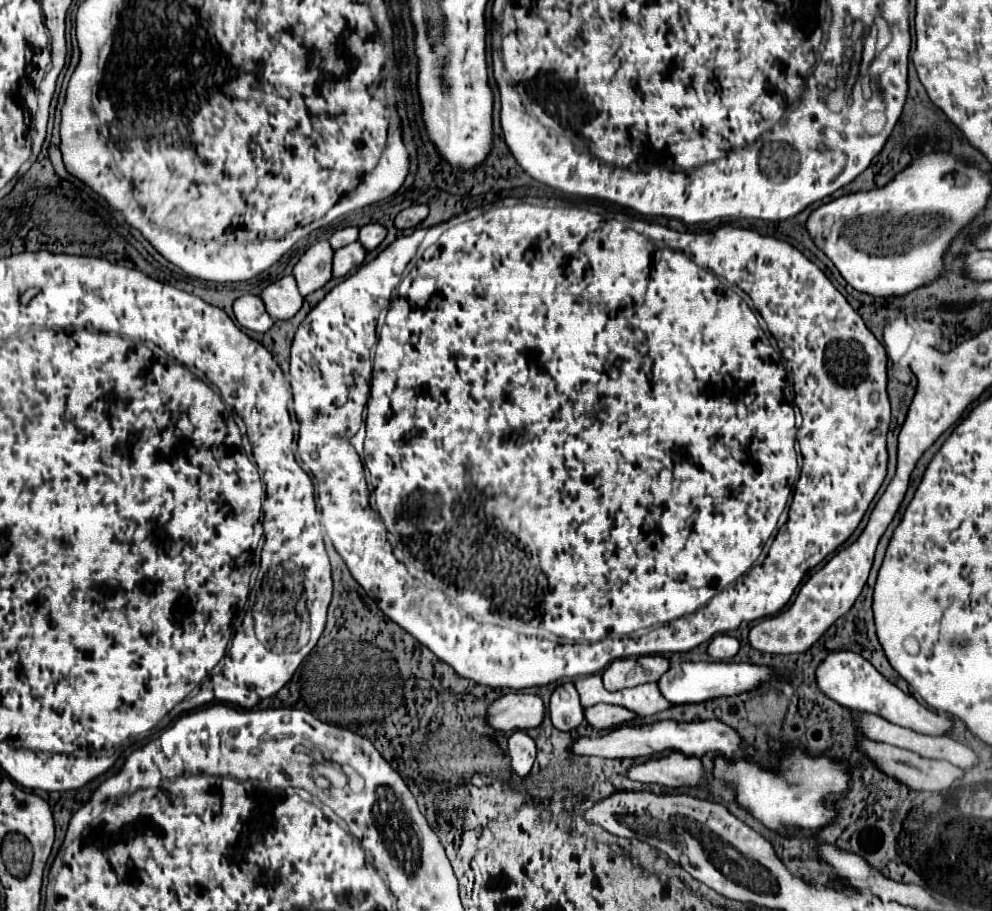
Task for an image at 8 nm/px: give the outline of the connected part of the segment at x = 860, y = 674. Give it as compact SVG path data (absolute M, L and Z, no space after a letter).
M851 650L829 652L827 658L817 666L815 676L817 676L819 690L827 698L831 698L837 704L847 706L851 710L877 714L893 724L911 728L911 730L927 734L927 736L949 736L953 730L953 720L947 714L939 714L939 712L933 712L933 710L927 710L925 706L921 706L915 698L907 696L895 684L891 684L881 672L875 670L875 666L869 660L865 660L857 652L851 652Z

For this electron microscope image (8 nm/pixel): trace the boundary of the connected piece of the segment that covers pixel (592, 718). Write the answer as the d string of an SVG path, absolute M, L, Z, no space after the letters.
M595 704L585 708L585 720L595 730L611 730L617 728L629 720L633 720L635 714L629 712L623 706L609 706L609 704Z

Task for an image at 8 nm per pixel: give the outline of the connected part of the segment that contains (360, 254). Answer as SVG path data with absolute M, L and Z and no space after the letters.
M353 242L345 248L335 250L333 254L333 278L343 278L347 276L351 270L355 270L357 266L363 264L367 252L361 248L359 242Z

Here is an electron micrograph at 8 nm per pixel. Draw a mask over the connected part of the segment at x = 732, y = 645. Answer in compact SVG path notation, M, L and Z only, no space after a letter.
M719 634L711 640L709 648L707 648L707 654L713 658L713 660L731 660L739 650L739 640L733 638L733 636L727 636L727 634Z

